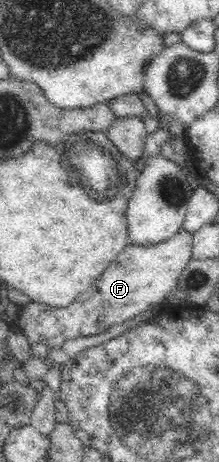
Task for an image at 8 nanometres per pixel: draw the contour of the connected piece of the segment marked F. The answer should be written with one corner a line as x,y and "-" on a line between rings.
186,228
177,231
170,239
157,243
156,245
140,246
129,243
110,266
96,279
92,286
78,295
77,299
66,307
52,307
48,304
30,301
19,307
19,316
16,326
26,335
28,342
44,343
50,348
57,348
69,339
80,336
100,334
107,328
122,324
130,319
136,318
140,313
150,314
165,305
166,297
177,288
178,277
188,266
192,258
193,233

